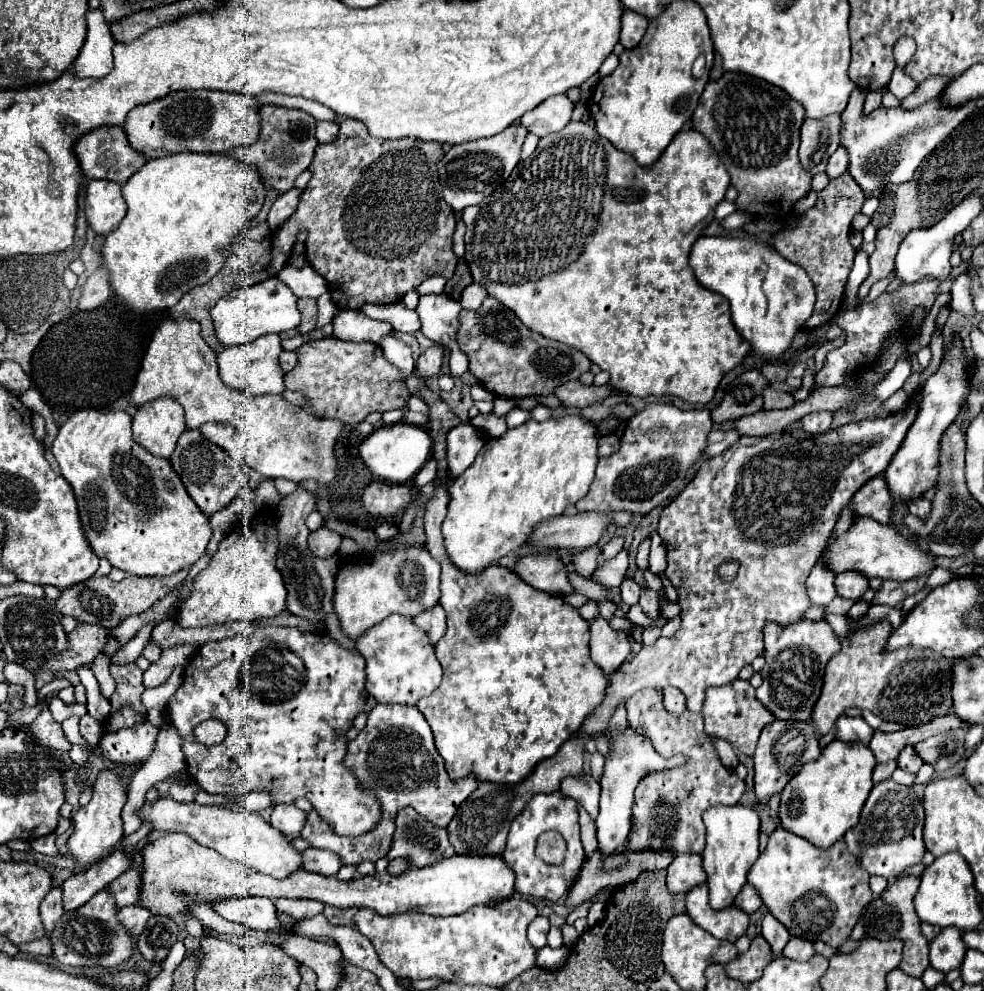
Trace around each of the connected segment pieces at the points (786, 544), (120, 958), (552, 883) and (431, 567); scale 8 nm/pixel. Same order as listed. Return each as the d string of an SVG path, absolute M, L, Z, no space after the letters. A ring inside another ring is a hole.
M909 404L905 410L887 418L853 422L837 430L829 430L821 434L821 438L797 440L787 432L765 436L753 440L753 444L739 444L733 456L717 468L713 478L695 474L691 484L687 484L687 488L663 508L659 518L659 536L667 548L665 576L679 594L681 628L671 638L659 638L653 646L643 646L631 660L623 662L623 666L607 678L609 684L605 688L603 702L587 714L575 738L585 740L605 732L615 708L643 688L675 686L687 696L687 710L701 712L705 690L709 686L725 686L733 682L739 670L763 652L765 622L773 620L779 624L791 624L801 620L811 608L805 586L807 574L821 558L837 514L867 480L883 474L913 424L915 414L917 408ZM729 560L739 562L739 572L735 580L725 582L717 574L717 568Z
M103 888L79 910L65 912L59 924L55 926L53 934L49 936L53 942L55 958L67 966L117 968L119 964L127 962L135 952L135 938L119 922L117 912L119 908L115 906L115 896L109 888Z
M561 792L535 794L531 798L531 802L525 806L523 814L519 814L519 818L515 818L515 822L511 824L503 858L513 868L515 876L517 876L515 890L519 894L535 896L535 898L547 898L547 900L553 900L553 902L563 898L569 892L569 888L573 886L573 882L577 880L577 874L579 874L579 870L583 866L583 860L585 860L585 850L583 850L583 844L581 844L581 838L579 838L577 802L561 796ZM547 830L557 830L559 834L563 834L563 838L567 842L565 860L559 866L549 866L535 856L535 842L537 842L539 834L543 834Z
M405 548L393 552L377 554L371 564L345 564L335 578L335 612L339 626L347 638L359 638L365 630L383 622L387 614L403 614L405 618L415 618L423 610L439 604L439 574L441 566L431 558L425 548Z

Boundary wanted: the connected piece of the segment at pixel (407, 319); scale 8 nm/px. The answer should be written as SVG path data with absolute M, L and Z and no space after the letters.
M401 302L397 304L387 304L387 306L377 306L377 304L367 304L361 310L365 316L375 318L375 320L387 320L393 324L395 330L399 332L417 332L419 330L419 316L415 310L407 310Z

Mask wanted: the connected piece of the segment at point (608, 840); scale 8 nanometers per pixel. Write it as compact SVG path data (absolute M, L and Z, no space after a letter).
M627 726L625 730L607 730L605 732L609 740L609 756L605 756L605 766L603 766L603 776L599 780L601 784L601 806L599 806L599 816L595 818L597 826L597 842L599 850L603 852L615 852L623 850L627 842L627 834L631 830L631 808L633 808L633 792L637 784L649 776L651 772L665 772L675 766L687 764L685 756L673 756L673 758L663 758L655 752L649 739L643 734L639 734L635 728Z

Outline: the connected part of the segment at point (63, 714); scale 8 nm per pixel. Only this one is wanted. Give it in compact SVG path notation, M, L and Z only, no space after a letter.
M57 696L49 700L47 708L49 708L49 712L53 714L53 718L55 718L57 722L63 722L63 720L67 720L67 718L71 718L71 716L83 716L83 714L87 712L85 706L79 706L79 704L65 704L65 702L61 702Z

